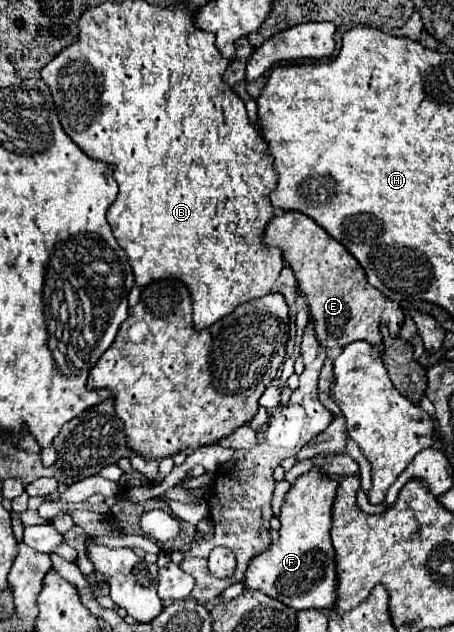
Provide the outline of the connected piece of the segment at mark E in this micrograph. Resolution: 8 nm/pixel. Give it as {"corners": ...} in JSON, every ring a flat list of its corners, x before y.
{"corners":[[278,212,266,226,264,242,268,246,278,246,284,252,284,260,292,266,300,290,306,294,310,306,310,318,314,320,314,330,322,346,344,348,350,342,366,340,370,344,380,344,380,324,384,322,390,336,398,336,404,322,404,312,398,302,390,302,378,288,366,282,366,274,358,260,340,244,330,238,326,230,316,226,316,222,298,212]]}

